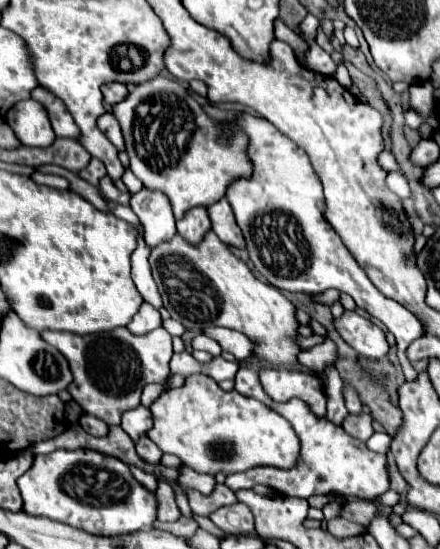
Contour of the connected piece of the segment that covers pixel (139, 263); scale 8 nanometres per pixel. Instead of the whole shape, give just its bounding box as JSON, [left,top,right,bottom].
[131,226,163,308]

